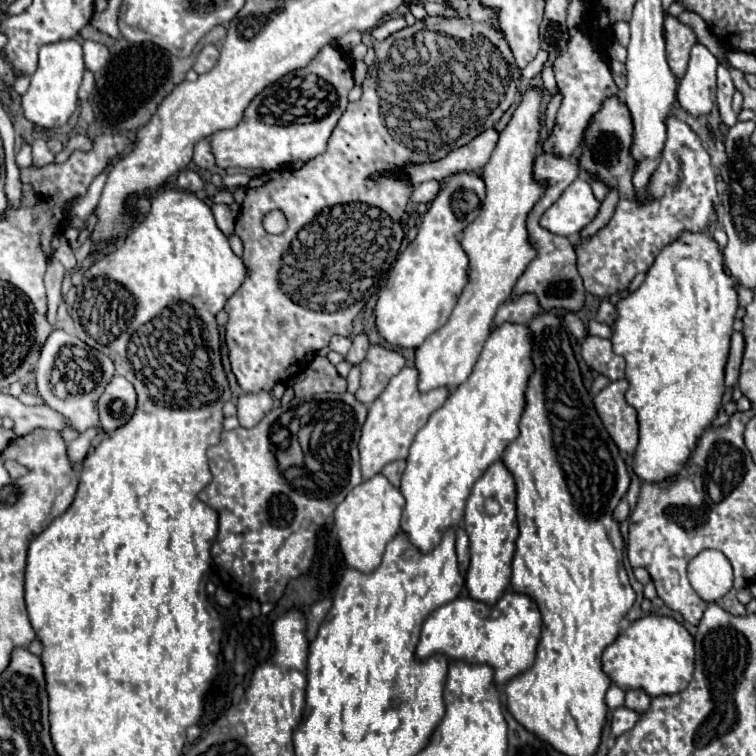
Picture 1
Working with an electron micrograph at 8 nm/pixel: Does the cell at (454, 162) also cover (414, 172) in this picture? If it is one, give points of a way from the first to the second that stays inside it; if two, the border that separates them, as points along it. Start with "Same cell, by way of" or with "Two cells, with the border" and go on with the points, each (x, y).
Same cell, by way of (434, 171)

